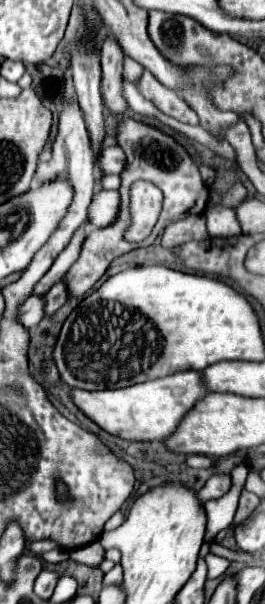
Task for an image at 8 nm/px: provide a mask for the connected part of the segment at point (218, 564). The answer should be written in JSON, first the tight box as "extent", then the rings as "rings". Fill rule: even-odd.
{"extent":[206,553,230,579],"rings":[[[208,553],[206,555],[206,565],[208,565],[208,579],[218,579],[228,571],[230,561],[224,559],[224,557],[218,557],[214,553]]]}

